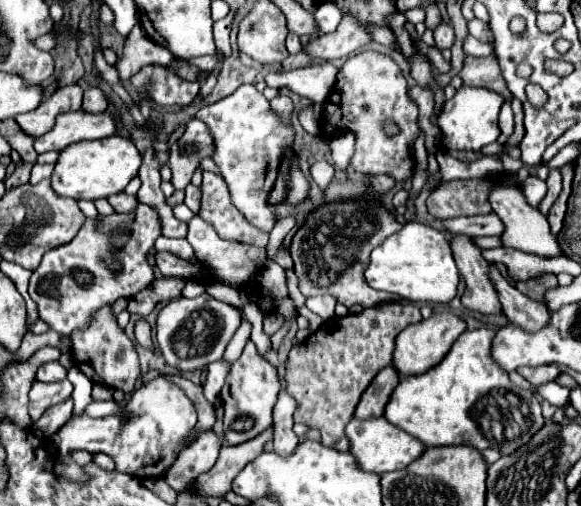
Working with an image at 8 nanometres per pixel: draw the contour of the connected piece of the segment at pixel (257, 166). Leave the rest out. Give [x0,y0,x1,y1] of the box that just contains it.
[195,85,295,233]

